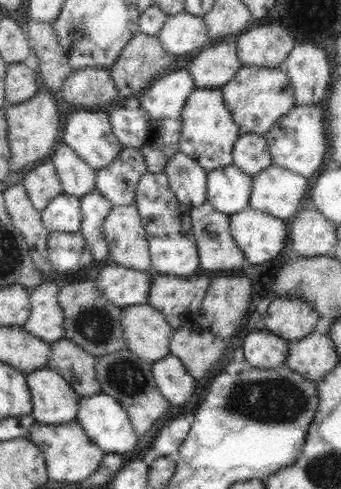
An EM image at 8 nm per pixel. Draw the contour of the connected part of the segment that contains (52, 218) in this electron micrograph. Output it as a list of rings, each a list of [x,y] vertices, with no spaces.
[[[62,193],[41,212],[41,223],[50,232],[79,232],[82,222],[80,198]]]

